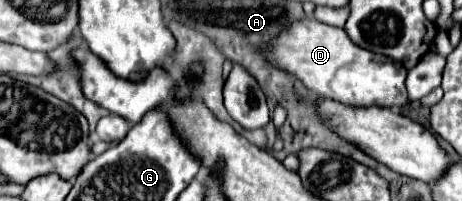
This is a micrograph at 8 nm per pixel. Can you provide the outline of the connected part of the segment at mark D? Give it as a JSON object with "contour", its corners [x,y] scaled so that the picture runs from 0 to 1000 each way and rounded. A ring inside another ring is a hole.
{"contour":[[[686,95],[639,104],[626,154],[613,154],[591,234],[582,294],[634,363],[660,433],[682,463],[747,512],[755,532],[872,532],[881,522],[877,383],[881,353],[859,303],[816,303],[812,274],[768,224],[747,144],[690,114]]]}

